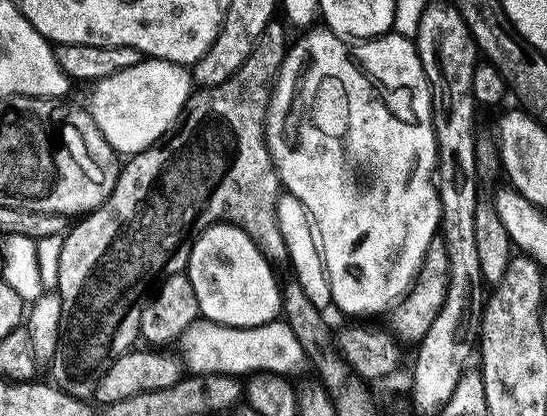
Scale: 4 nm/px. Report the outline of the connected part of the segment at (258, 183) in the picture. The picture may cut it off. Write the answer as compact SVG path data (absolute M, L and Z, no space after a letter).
M270 22L263 36L255 40L255 48L251 48L251 56L243 60L239 72L218 86L194 89L168 133L145 151L132 155L126 161L129 163L120 167L111 196L64 235L57 286L79 286L79 290L71 308L61 310L61 345L57 347L53 370L65 370L63 376L56 378L73 380L71 392L75 392L75 398L83 398L83 388L97 384L119 352L128 354L134 349L133 341L138 341L141 328L143 299L162 280L188 267L193 245L208 226L221 223L237 226L247 232L270 265L288 263L289 253L276 220L279 179L265 144L269 99L273 97L273 86L287 53L286 27L279 22Z

